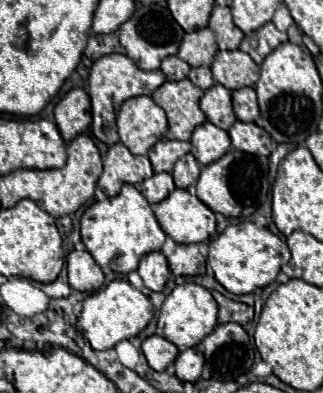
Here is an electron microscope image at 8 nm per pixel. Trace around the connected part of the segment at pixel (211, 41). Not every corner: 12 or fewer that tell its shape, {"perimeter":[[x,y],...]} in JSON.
{"perimeter":[[210,28],[184,34],[178,56],[210,66],[218,46]]}

